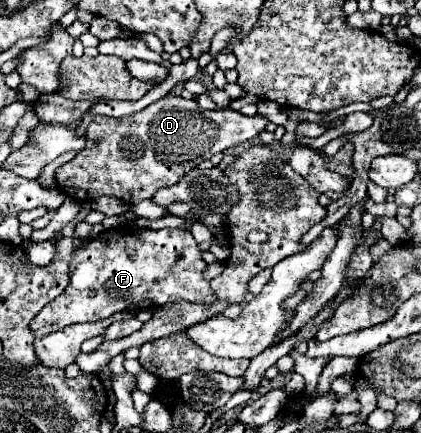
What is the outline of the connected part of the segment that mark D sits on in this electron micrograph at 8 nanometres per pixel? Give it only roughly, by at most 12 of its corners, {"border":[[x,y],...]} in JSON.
{"border":[[169,93],[95,115],[55,171],[81,203],[137,205],[267,119]]}

